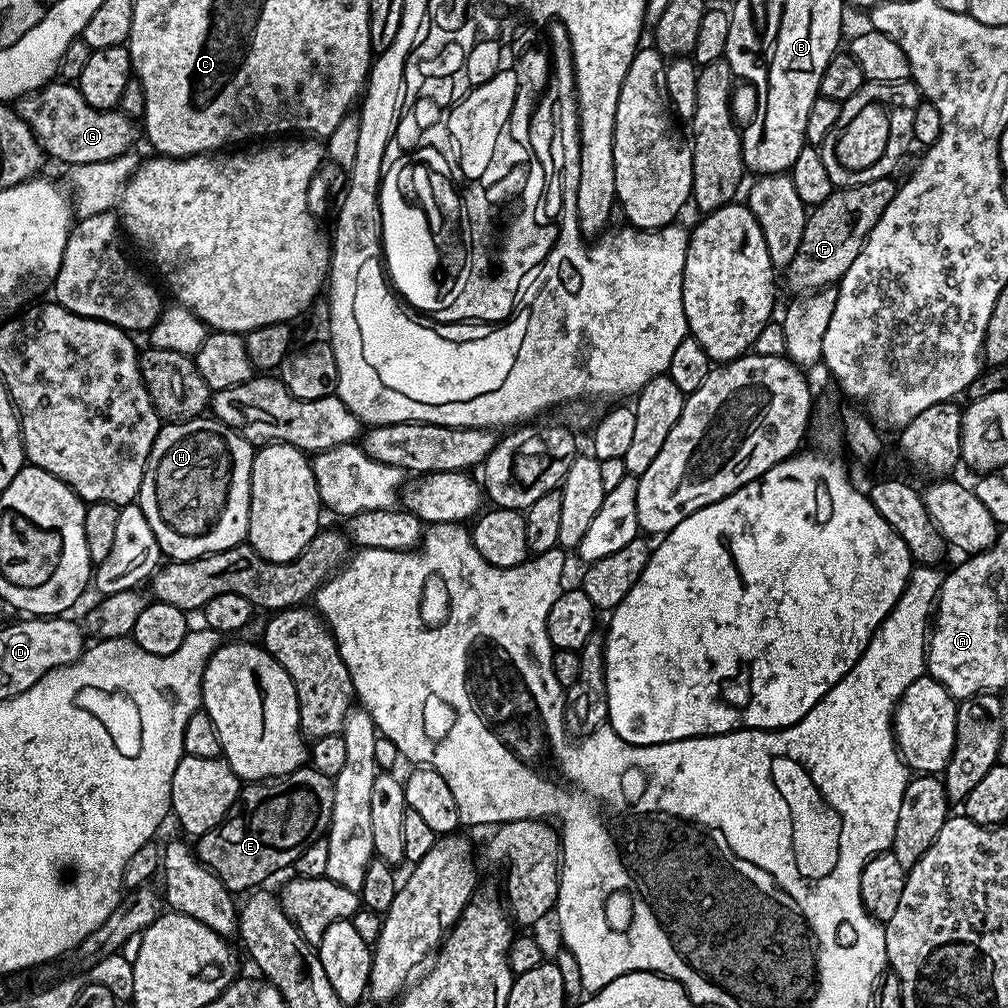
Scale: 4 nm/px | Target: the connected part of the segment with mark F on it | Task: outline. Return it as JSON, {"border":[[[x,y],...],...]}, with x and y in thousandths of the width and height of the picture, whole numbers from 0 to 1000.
{"border":[[[876,175],[867,181],[829,187],[819,200],[809,203],[803,209],[802,219],[796,228],[796,240],[792,240],[792,252],[788,252],[788,260],[784,260],[780,267],[786,292],[801,292],[813,286],[832,283],[839,268],[843,268],[843,260],[851,256],[863,228],[867,228],[879,204],[883,204],[891,186],[890,180],[887,180]]]}

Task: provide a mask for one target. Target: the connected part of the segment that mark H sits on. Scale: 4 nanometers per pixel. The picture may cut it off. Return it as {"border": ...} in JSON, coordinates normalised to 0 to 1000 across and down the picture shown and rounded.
{"border":[[[213,415],[160,424],[147,451],[137,499],[168,557],[200,554],[245,537],[251,451],[251,441]]]}

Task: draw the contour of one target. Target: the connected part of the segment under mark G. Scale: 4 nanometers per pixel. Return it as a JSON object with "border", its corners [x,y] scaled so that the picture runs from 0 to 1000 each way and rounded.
{"border":[[[53,81],[26,95],[21,95],[18,100],[20,116],[32,127],[36,139],[44,149],[45,156],[61,159],[63,165],[84,163],[85,161],[105,161],[109,157],[117,157],[127,151],[126,147],[135,139],[137,127],[133,124],[132,116],[124,115],[118,109],[100,109],[89,105],[85,97],[81,97],[78,86],[71,81]]]}

